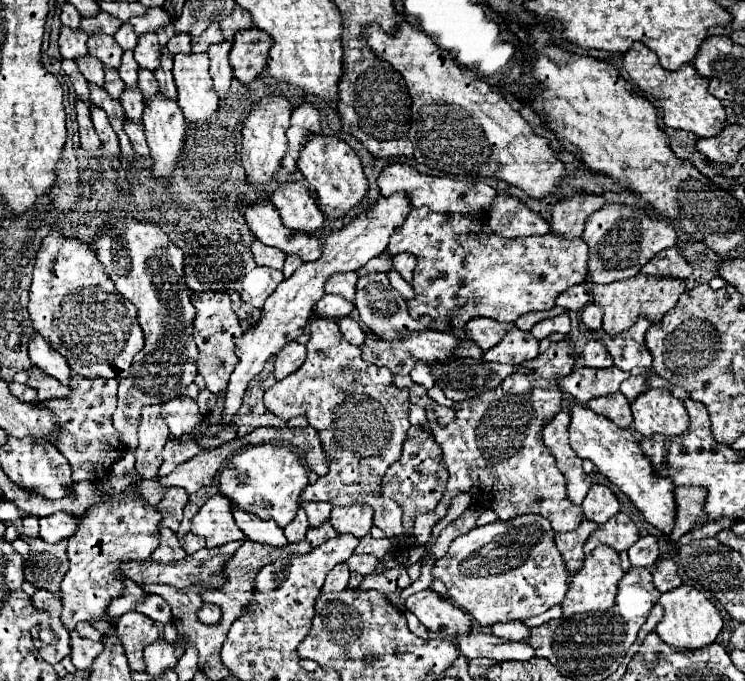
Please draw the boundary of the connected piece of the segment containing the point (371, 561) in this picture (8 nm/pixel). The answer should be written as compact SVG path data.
M351 555L349 561L347 561L347 565L355 573L371 575L371 573L375 573L375 569L379 565L379 559L377 557L371 557L371 555Z

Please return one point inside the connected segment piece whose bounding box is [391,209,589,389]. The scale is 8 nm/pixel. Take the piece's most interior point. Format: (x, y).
(463, 272)

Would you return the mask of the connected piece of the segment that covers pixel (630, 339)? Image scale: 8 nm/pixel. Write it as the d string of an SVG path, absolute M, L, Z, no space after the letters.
M639 317L639 321L629 329L623 331L615 337L607 337L607 333L603 333L603 329L595 331L593 335L605 343L605 347L609 349L609 353L615 359L615 365L623 371L631 371L633 367L651 367L651 353L645 347L645 331L649 329L649 321L647 317Z

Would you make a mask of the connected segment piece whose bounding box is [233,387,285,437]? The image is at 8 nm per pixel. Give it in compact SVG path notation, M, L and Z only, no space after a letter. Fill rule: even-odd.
M251 387L245 391L245 401L233 415L233 423L239 427L239 437L251 433L255 427L285 427L285 421L265 409L261 387Z

